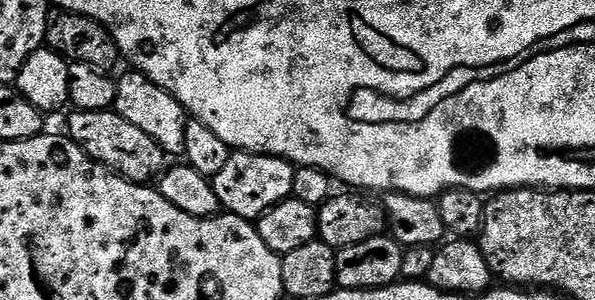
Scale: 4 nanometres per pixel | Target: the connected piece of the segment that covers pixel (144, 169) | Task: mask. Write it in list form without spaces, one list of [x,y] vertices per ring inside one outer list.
[[[74,109],[72,113],[69,118],[69,130],[67,129],[68,137],[72,138],[76,146],[83,148],[86,156],[109,167],[113,173],[128,178],[130,182],[149,184],[166,169],[165,150],[159,148],[159,144],[155,144],[155,140],[151,140],[147,132],[135,128],[135,124],[127,124],[127,120],[123,120],[123,116],[119,116],[112,109]]]

